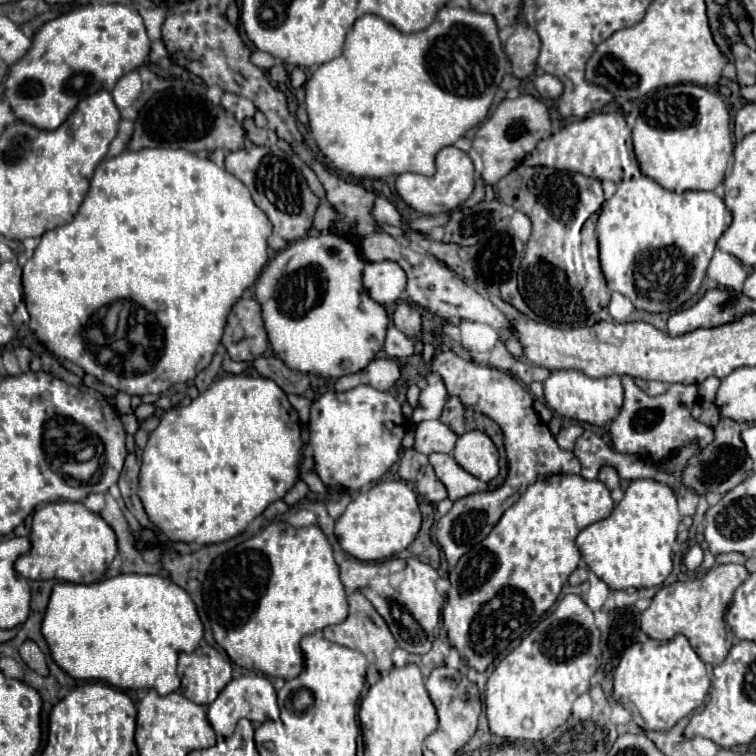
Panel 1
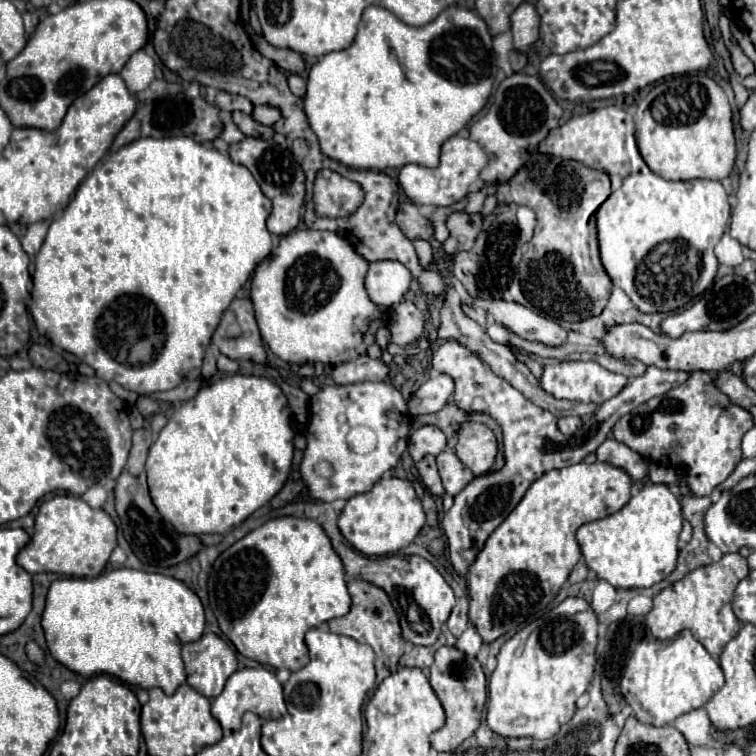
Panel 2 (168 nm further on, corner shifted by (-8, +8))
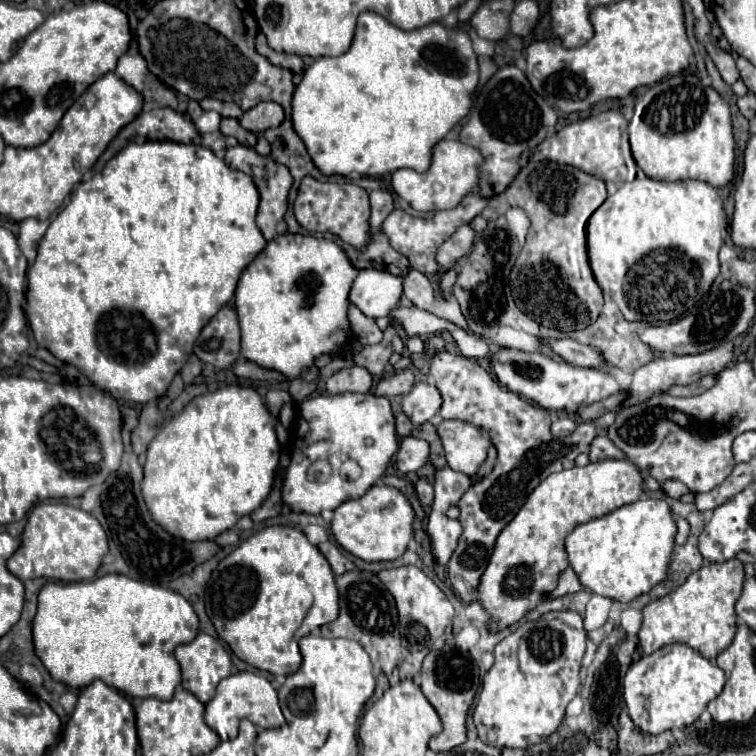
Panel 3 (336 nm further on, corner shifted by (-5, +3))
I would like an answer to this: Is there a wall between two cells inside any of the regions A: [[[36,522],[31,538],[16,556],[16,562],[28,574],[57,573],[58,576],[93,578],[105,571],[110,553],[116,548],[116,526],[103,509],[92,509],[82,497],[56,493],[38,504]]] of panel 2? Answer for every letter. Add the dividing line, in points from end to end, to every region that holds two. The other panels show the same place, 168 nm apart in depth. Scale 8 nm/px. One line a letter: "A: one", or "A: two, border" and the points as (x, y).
A: one

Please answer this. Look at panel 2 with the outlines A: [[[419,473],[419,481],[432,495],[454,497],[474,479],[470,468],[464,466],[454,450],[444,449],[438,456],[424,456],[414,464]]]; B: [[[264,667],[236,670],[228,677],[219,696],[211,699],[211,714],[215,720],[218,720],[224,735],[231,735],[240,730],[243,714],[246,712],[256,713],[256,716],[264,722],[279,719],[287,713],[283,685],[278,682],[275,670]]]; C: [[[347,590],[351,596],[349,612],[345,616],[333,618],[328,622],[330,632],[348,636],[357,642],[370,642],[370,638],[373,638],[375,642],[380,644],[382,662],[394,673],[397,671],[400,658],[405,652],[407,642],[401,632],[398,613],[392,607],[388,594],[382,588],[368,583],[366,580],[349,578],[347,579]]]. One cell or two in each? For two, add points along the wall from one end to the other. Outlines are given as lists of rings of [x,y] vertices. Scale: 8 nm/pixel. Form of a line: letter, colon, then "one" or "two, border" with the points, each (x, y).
A: two, border (436, 457), (436, 468), (445, 493)
B: one
C: one

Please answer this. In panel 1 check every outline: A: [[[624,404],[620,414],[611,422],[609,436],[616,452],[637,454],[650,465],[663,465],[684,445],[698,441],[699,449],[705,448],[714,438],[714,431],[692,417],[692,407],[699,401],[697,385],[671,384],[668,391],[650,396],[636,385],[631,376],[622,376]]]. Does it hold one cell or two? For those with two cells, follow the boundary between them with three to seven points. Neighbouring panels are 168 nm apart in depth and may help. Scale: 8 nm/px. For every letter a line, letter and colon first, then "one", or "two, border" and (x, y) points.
A: one

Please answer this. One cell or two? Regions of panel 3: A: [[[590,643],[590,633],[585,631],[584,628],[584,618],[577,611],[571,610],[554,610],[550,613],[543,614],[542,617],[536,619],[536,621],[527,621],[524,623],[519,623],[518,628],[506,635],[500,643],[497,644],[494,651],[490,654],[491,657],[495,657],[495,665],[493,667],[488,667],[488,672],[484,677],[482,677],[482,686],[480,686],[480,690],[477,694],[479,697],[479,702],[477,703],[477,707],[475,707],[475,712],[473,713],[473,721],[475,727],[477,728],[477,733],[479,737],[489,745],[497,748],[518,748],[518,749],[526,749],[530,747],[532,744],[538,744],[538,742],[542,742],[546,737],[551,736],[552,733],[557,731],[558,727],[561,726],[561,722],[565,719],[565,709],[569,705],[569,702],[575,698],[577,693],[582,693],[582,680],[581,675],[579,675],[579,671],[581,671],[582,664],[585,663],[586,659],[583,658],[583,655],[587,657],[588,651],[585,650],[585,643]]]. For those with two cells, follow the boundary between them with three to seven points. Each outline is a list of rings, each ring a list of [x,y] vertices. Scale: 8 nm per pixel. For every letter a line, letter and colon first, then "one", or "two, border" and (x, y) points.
A: one

